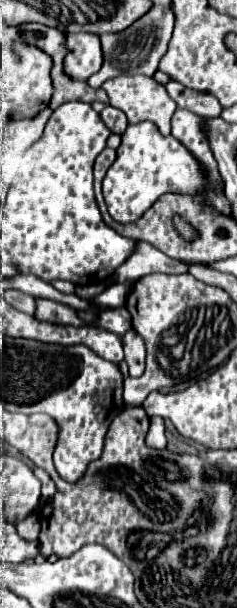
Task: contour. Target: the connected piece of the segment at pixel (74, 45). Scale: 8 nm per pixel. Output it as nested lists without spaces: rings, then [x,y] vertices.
[[[66,33],[64,73],[78,81],[88,81],[102,67],[100,37],[94,33]]]

